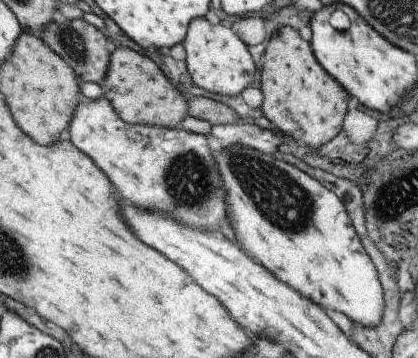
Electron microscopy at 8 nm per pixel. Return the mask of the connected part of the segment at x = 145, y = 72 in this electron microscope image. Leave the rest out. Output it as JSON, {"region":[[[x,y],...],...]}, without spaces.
{"region":[[[129,47],[114,48],[107,70],[106,97],[124,122],[166,128],[180,126],[189,116],[188,98],[149,57]]]}

